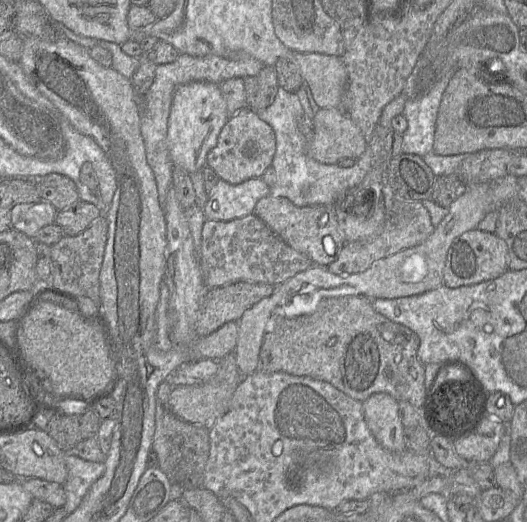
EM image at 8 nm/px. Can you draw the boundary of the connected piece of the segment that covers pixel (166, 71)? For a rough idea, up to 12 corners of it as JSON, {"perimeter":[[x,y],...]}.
{"perimeter":[[245,53],[180,54],[157,65],[138,97],[146,158],[161,207],[173,188],[168,118],[177,88],[256,76]]}

